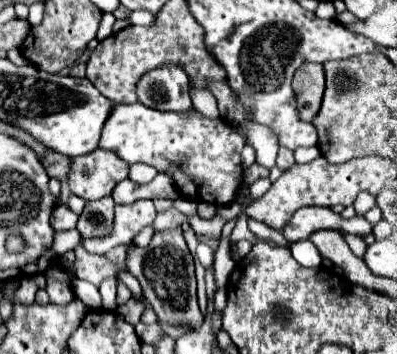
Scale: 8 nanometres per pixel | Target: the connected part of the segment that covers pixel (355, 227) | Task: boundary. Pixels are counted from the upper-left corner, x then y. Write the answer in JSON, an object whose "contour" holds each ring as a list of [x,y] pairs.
{"contour":[[[299,208],[287,226],[281,230],[289,244],[307,240],[313,232],[319,230],[337,230],[337,232],[349,232],[357,236],[365,236],[371,232],[371,224],[355,214],[353,218],[343,218],[341,214],[335,214],[331,208]]]}

